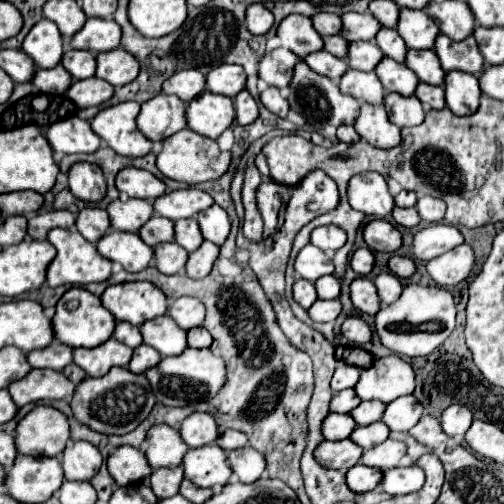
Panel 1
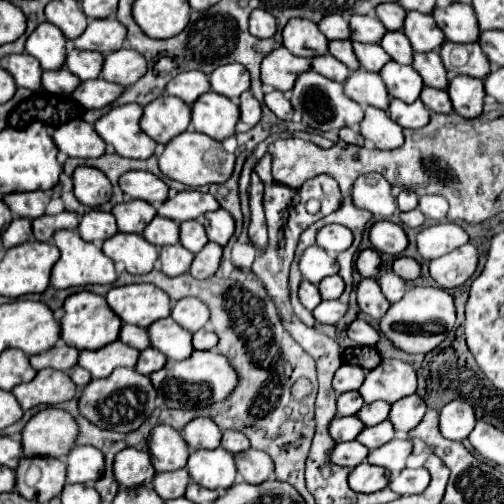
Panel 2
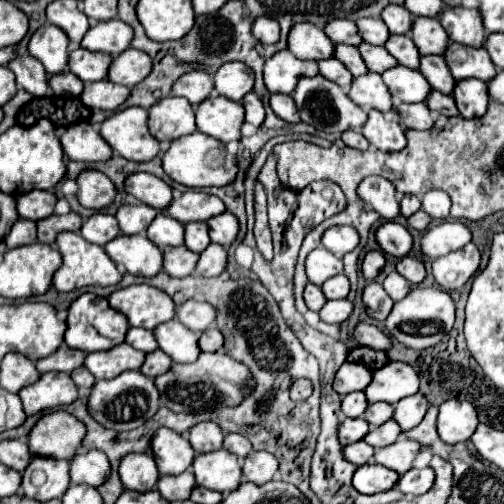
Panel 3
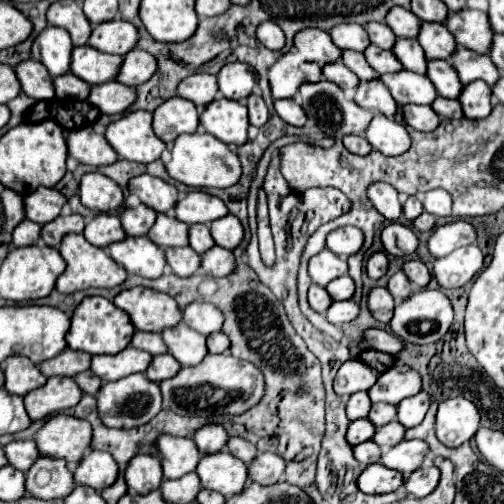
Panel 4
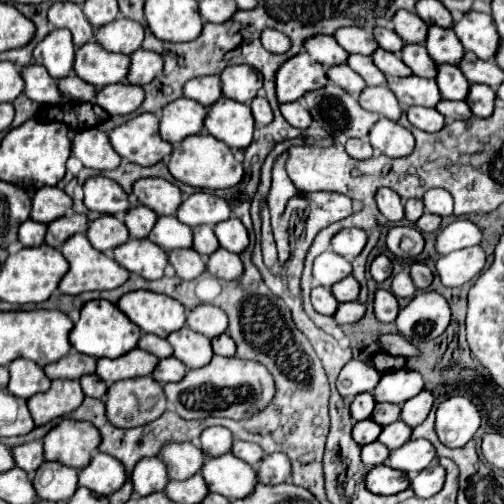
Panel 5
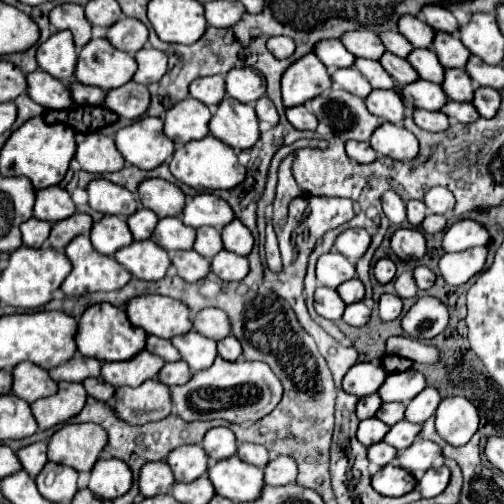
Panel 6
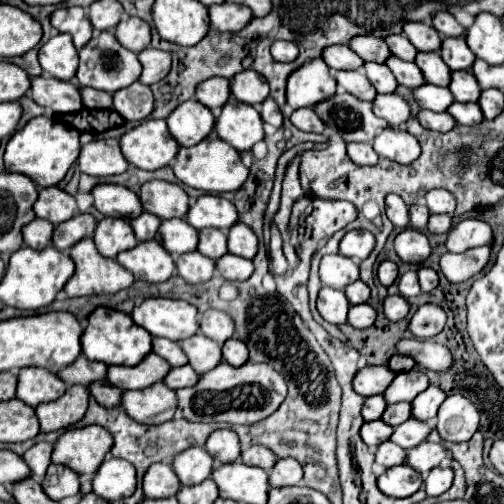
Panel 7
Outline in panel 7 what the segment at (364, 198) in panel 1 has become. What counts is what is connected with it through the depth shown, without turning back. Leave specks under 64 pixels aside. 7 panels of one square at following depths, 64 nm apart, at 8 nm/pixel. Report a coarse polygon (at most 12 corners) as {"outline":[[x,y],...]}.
{"outline":[[396,194],[386,196],[386,216],[398,226],[408,226],[408,206]]}

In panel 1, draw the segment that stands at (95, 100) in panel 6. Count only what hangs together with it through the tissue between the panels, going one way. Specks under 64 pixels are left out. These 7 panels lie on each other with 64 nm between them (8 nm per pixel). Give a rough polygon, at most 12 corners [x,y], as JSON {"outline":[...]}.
{"outline":[[38,68],[32,84],[40,92],[62,94],[72,76],[60,68]]}

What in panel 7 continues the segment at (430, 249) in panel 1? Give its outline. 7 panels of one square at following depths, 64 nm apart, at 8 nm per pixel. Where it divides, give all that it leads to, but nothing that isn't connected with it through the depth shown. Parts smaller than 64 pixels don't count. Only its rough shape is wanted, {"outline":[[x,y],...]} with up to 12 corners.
{"outline":[[462,220],[446,240],[448,252],[492,242],[492,228],[482,220]]}

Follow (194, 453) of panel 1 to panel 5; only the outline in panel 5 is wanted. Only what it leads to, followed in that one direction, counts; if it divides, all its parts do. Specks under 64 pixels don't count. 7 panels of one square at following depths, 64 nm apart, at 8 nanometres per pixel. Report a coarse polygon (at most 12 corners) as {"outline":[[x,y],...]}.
{"outline":[[232,452],[200,470],[210,492],[228,500],[248,496],[256,472]]}

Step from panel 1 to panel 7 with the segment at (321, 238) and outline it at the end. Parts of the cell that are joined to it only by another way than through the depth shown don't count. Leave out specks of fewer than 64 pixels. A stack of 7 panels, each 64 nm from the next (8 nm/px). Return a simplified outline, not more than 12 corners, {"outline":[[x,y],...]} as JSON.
{"outline":[[350,230],[340,240],[340,254],[356,264],[374,248],[368,230]]}

